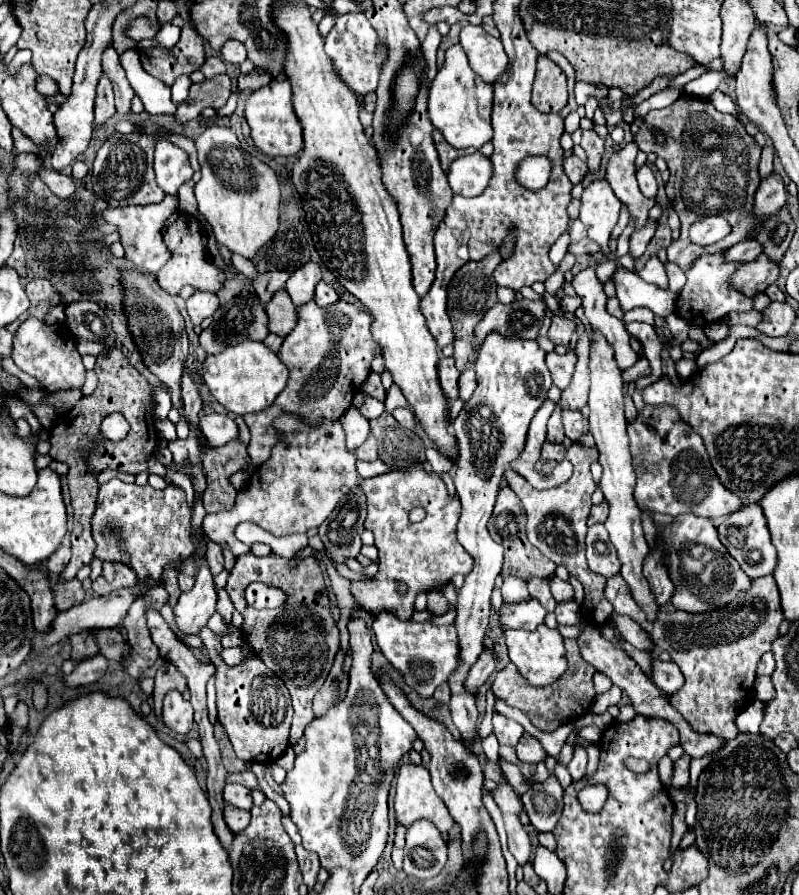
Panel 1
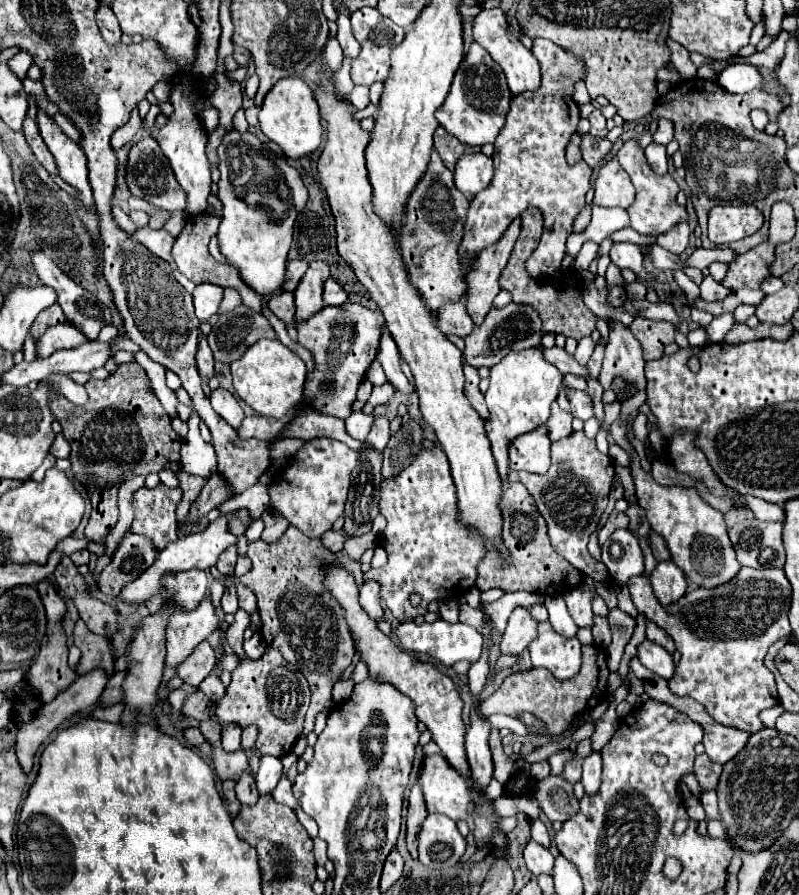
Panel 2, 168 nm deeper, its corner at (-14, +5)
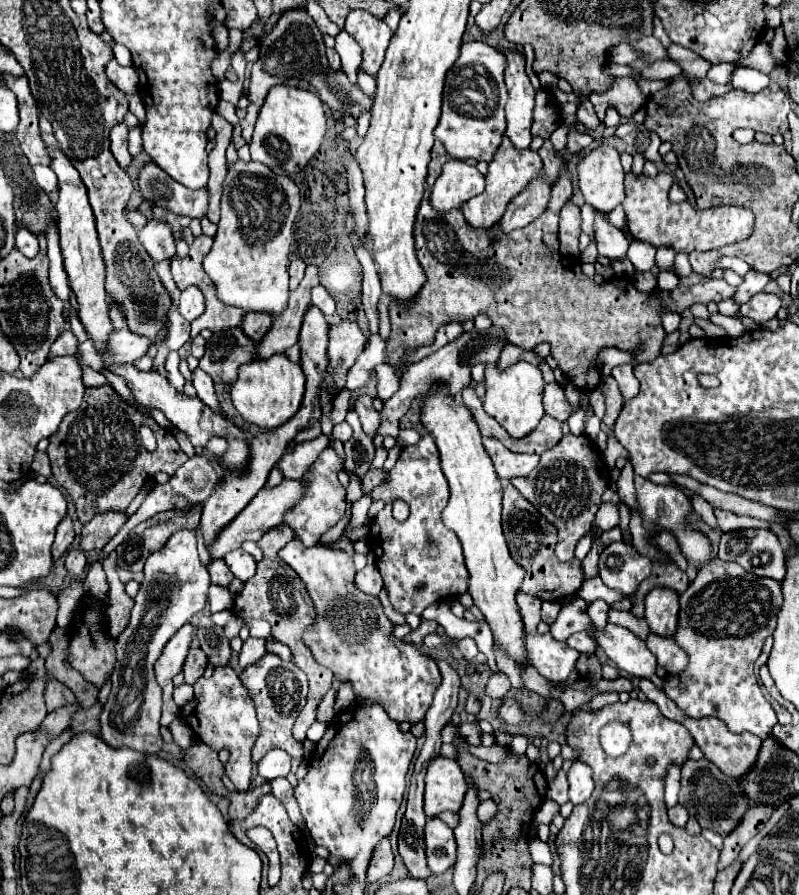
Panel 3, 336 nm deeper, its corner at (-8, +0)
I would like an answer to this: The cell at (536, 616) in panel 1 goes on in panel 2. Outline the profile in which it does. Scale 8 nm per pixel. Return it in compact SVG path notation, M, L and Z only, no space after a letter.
M547 596L545 608L549 610L549 622L555 628L555 632L559 632L565 638L577 636L577 626L573 622L573 618L569 616L565 600L561 596Z

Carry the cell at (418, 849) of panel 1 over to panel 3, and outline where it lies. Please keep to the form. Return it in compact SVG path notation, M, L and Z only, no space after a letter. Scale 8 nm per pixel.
M427 819L425 823L425 855L429 869L439 875L453 867L457 859L457 841L453 829L449 829L441 819Z

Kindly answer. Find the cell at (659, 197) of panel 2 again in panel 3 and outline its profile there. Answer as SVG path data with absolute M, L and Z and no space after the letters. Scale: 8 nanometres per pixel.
M633 171L625 173L627 197L621 205L625 209L627 227L633 239L651 243L655 247L667 245L667 247L673 247L675 251L691 253L693 249L709 251L709 249L717 249L737 241L745 241L753 233L755 215L751 209L737 207L737 205L719 205L707 211L699 211L689 205L689 213L685 213L681 211L683 205L671 207L667 197L671 185L673 185L673 177L669 173L659 173L657 177L647 177L643 173L635 175Z

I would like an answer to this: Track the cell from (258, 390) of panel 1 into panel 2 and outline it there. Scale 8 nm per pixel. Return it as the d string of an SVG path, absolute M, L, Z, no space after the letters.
M277 338L255 342L255 346L251 346L239 360L231 364L231 374L239 398L257 414L271 418L283 418L291 408L301 402L303 384L307 378L305 362L287 346L283 346Z

